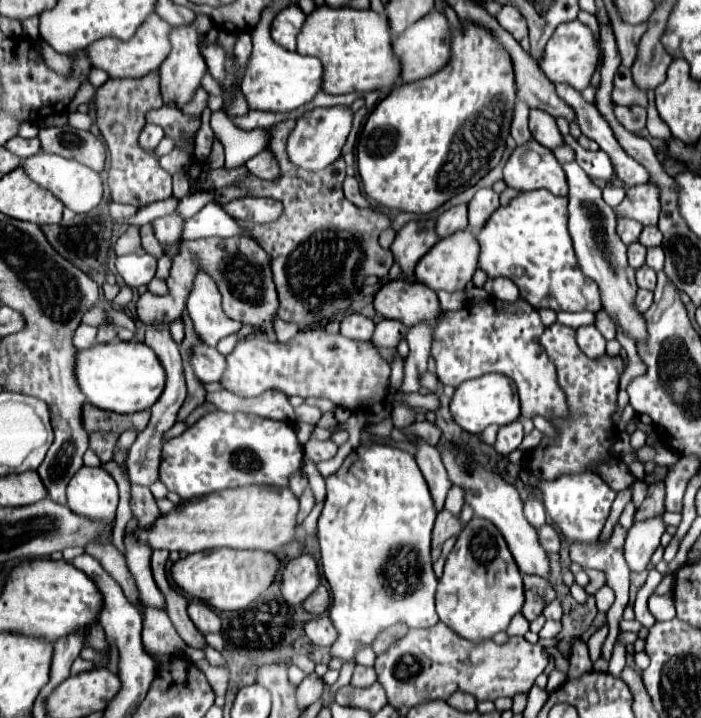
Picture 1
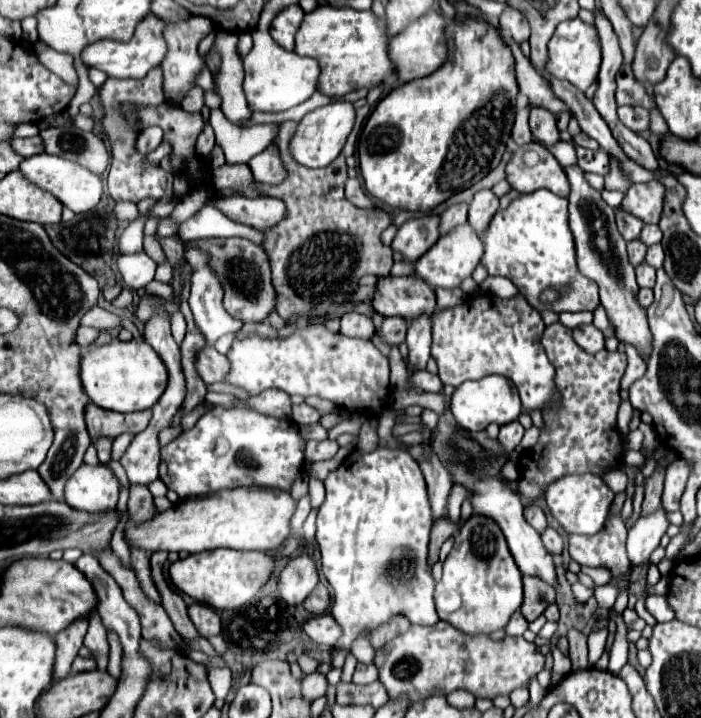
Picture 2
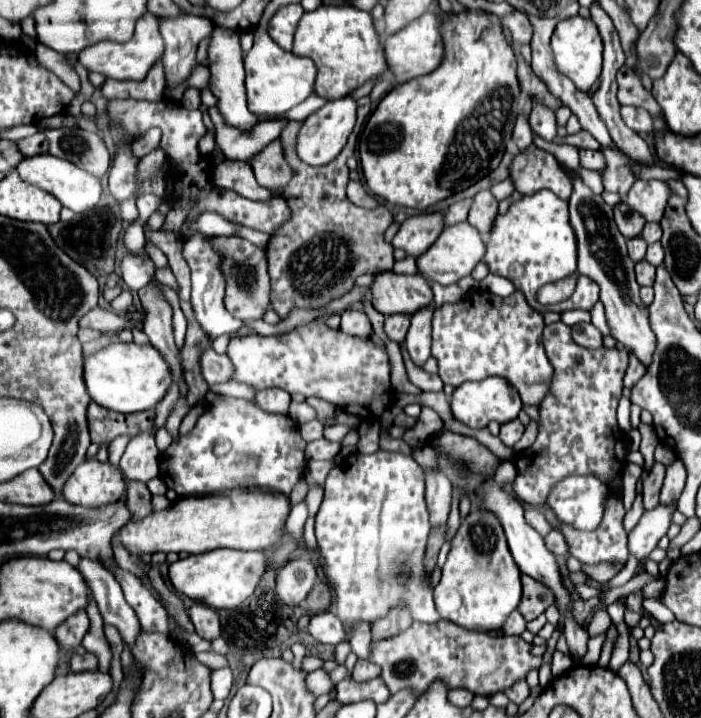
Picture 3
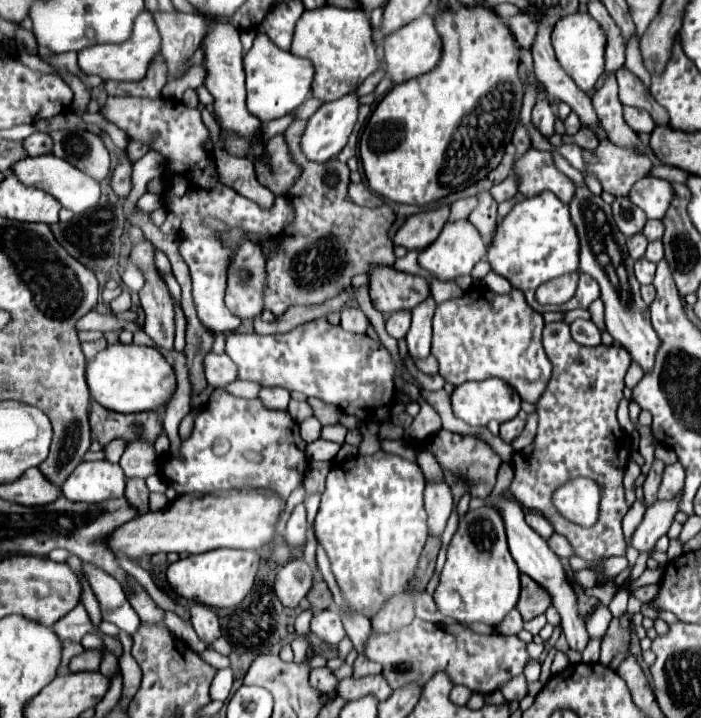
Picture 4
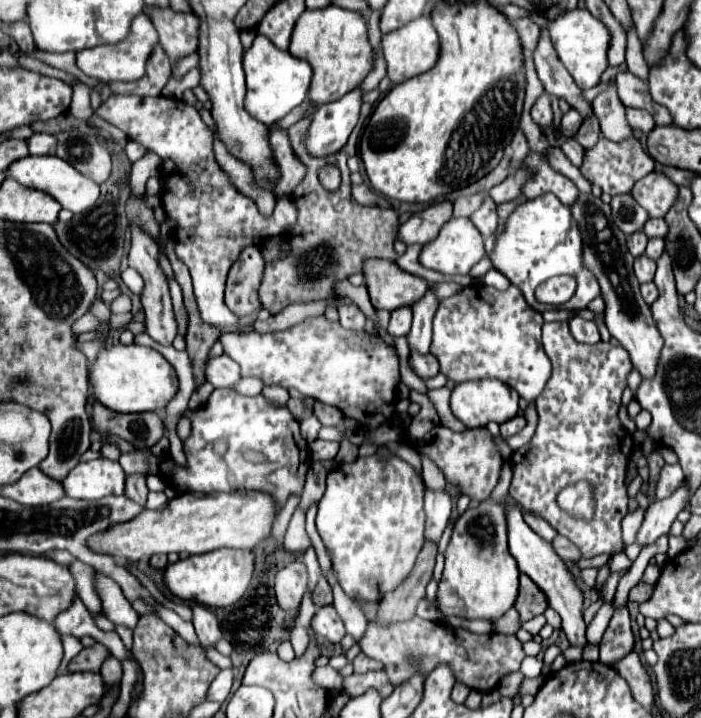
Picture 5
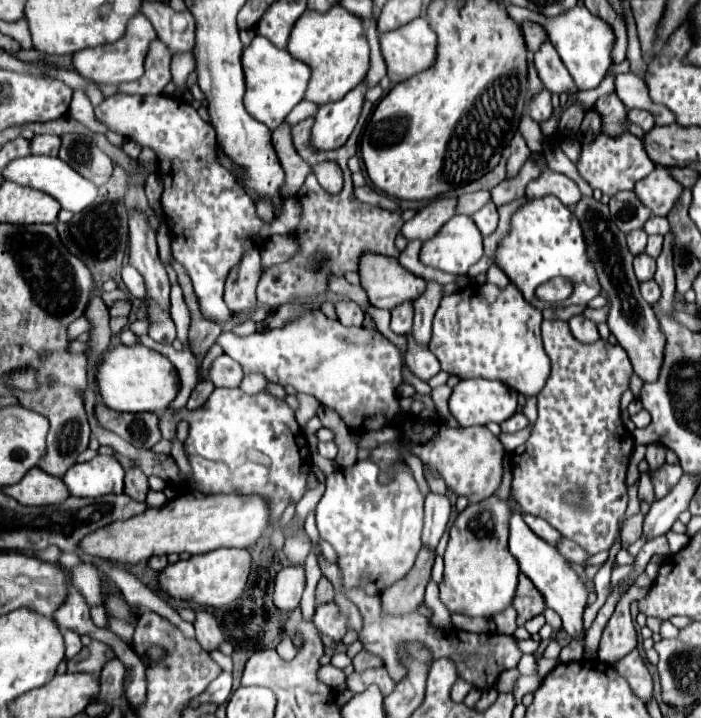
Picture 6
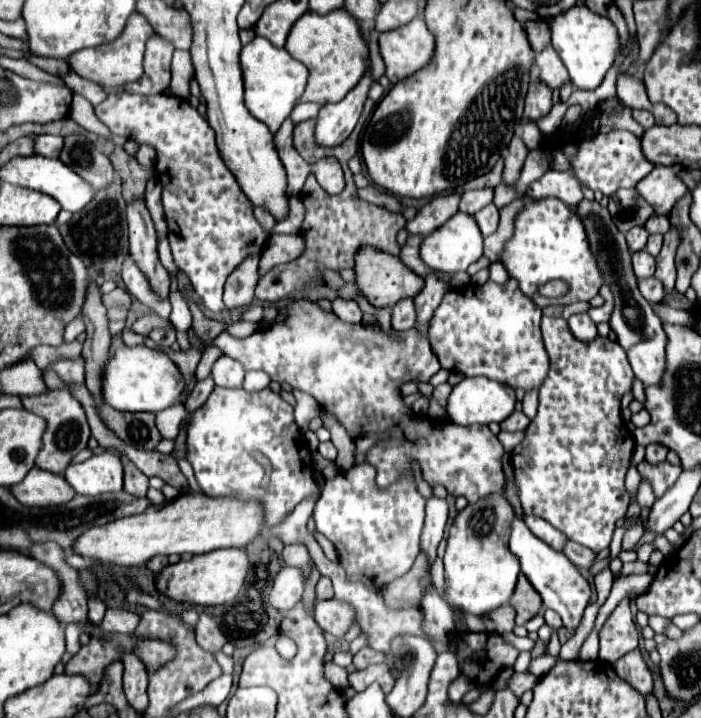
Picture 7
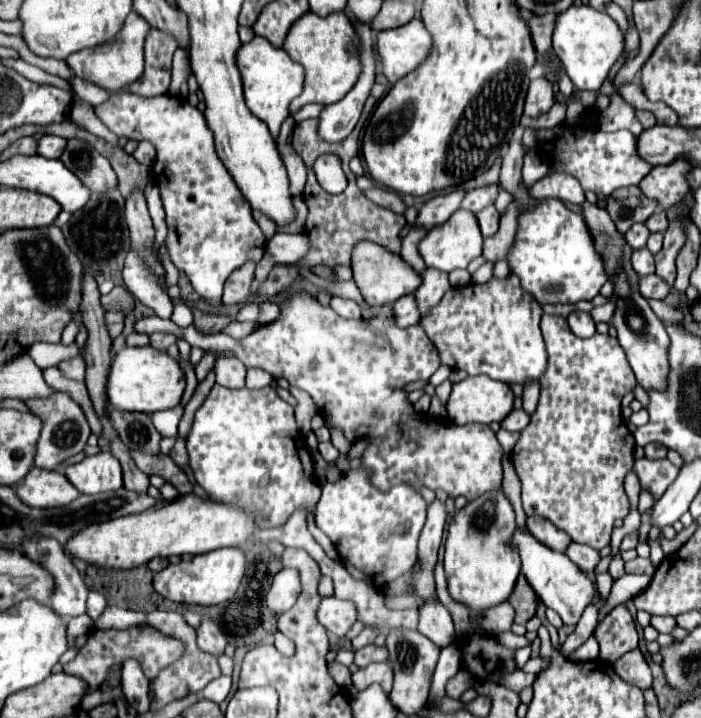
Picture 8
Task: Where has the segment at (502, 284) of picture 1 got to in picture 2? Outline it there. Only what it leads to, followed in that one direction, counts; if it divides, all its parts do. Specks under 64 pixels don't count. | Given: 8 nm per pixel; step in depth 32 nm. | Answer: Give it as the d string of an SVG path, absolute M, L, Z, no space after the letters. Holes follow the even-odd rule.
M488 276L480 288L498 298L514 298L518 294L518 288L508 278L502 278L502 276Z

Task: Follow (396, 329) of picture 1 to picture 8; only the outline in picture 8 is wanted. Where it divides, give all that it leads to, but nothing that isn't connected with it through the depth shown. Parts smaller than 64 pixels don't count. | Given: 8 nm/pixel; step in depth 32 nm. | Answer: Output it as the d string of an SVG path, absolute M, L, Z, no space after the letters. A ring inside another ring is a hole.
M404 296L404 298L400 298L400 302L396 302L392 308L394 308L394 322L396 322L396 326L400 326L400 328L410 328L410 326L418 324L420 314L418 314L414 296Z

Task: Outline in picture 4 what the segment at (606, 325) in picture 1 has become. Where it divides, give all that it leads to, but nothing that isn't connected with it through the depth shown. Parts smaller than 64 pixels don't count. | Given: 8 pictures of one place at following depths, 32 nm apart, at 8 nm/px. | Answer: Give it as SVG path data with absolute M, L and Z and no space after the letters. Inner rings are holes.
M598 298L588 310L590 310L590 314L592 314L592 322L598 326L598 330L606 332L606 326L604 326L604 306L602 306L600 298Z

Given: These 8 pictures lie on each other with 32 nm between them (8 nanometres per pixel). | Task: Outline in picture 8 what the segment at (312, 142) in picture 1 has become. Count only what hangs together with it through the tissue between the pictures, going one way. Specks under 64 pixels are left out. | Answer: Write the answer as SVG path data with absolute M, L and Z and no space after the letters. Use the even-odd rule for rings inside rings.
M356 22L356 34L360 38L360 60L362 60L362 74L356 82L356 86L340 100L334 104L324 106L318 118L318 136L328 142L340 142L348 138L348 134L354 130L364 102L370 96L370 88L374 84L374 52L372 52L372 30L370 26L364 26Z

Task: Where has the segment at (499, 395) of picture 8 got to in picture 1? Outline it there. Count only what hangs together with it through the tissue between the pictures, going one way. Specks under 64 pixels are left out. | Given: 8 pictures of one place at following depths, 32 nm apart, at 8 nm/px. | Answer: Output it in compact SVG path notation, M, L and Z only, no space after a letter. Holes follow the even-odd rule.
M484 374L480 378L472 378L462 382L450 402L450 412L454 422L464 428L466 432L472 434L480 434L486 426L490 424L512 424L514 420L518 420L520 416L520 402L518 402L518 392L512 384L512 380L508 380L502 374Z

